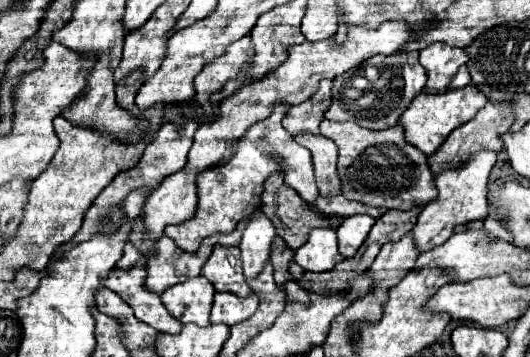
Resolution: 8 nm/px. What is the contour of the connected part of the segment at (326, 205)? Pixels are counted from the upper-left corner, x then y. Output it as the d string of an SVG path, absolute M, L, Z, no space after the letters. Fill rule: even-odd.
M319 196L317 198L317 208L327 216L337 214L341 218L347 218L347 216L353 216L353 214L369 214L369 216L375 216L375 218L381 216L381 212L377 208L369 208L361 202L347 202L343 196L331 196L331 198Z

